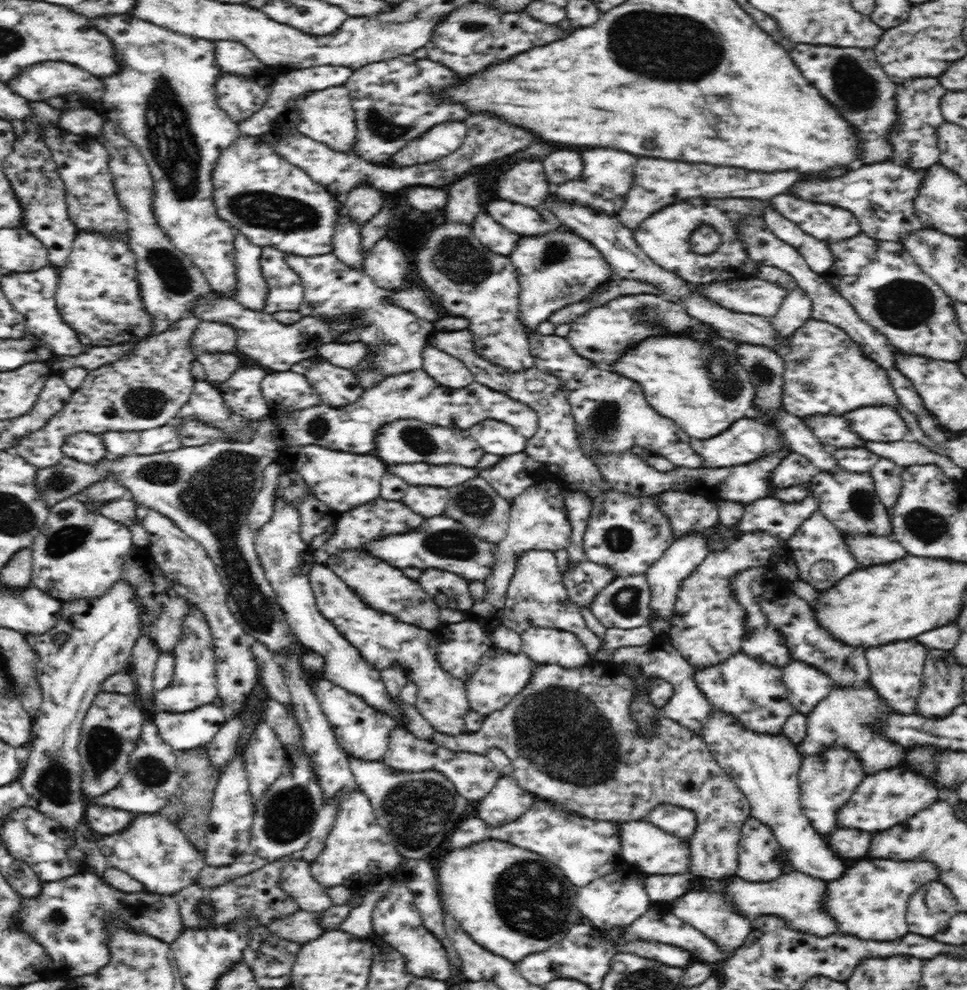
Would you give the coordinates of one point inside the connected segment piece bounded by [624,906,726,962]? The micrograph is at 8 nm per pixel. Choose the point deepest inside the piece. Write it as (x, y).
(656, 925)

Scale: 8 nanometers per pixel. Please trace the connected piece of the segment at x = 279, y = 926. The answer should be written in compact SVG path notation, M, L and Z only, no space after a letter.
M298 910L291 916L268 924L268 931L272 931L278 937L303 945L311 940L316 940L325 932L319 923L320 914Z

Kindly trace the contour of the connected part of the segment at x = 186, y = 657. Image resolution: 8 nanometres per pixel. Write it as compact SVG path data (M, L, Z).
M190 602L187 604L187 615L184 615L182 628L180 640L173 650L176 670L172 683L164 690L154 693L154 702L160 711L188 712L210 703L215 704L217 700L216 657L212 633L204 613Z

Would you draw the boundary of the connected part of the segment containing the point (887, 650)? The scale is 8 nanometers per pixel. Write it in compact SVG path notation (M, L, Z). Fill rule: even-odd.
M902 640L896 644L886 644L884 648L870 648L866 652L870 668L870 684L884 698L884 702L900 714L911 715L917 711L914 700L921 691L924 662L928 651L929 648L918 640L908 640L908 642Z

